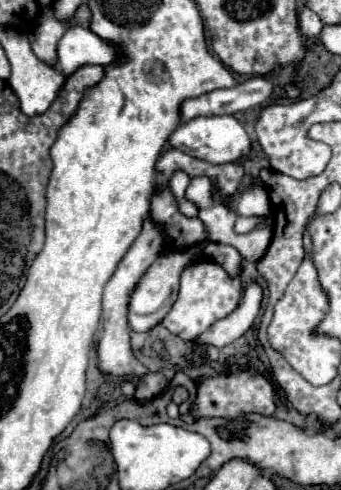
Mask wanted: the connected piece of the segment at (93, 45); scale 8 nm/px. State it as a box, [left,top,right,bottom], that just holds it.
[58,27,122,77]

